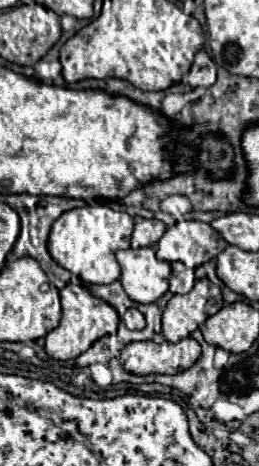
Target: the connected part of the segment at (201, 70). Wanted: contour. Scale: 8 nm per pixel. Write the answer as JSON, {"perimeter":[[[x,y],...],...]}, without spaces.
{"perimeter":[[[200,50],[196,54],[194,64],[192,64],[190,72],[183,77],[182,82],[192,88],[199,86],[208,88],[208,86],[212,86],[216,82],[216,66],[214,66],[212,58],[204,50]]]}

